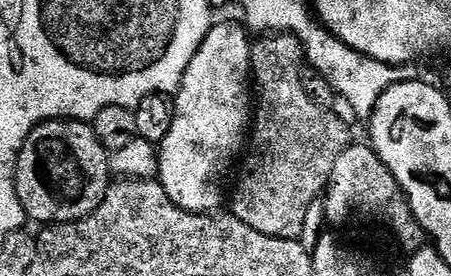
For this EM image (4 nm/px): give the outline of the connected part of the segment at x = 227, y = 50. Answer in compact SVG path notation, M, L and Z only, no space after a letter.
M222 23L211 26L209 33L204 37L204 41L200 45L200 49L192 57L192 61L188 65L188 69L182 78L182 84L179 85L174 99L174 120L171 128L168 129L167 136L164 137L160 144L158 151L158 173L157 178L160 180L163 189L168 193L168 197L174 202L177 207L185 211L195 211L198 215L205 215L207 213L214 213L219 210L218 207L222 203L222 174L230 167L230 162L234 159L234 154L238 150L241 152L244 147L244 140L248 135L248 124L252 119L252 95L246 92L246 83L248 87L248 80L251 78L252 72L250 70L250 49L252 46L251 40L248 38L248 31L245 26L239 25L237 27L234 23Z

